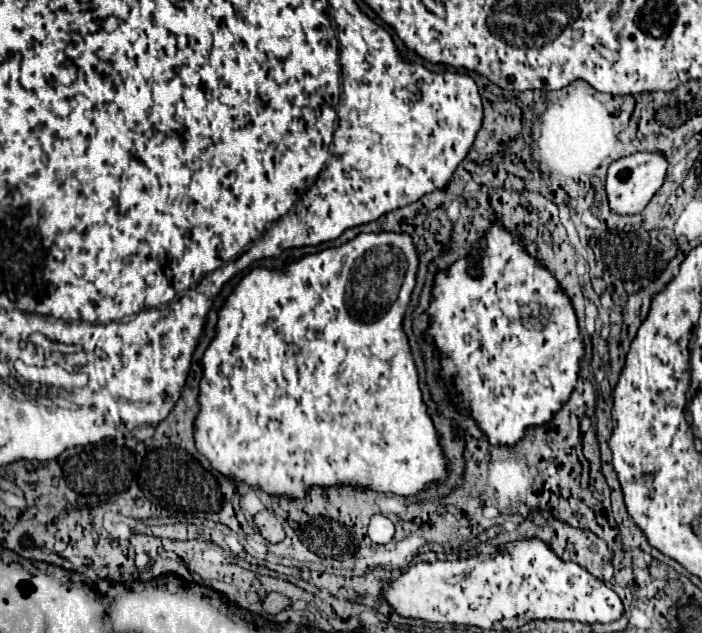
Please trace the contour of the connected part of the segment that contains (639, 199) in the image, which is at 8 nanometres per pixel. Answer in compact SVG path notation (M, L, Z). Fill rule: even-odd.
M634 153L614 161L608 167L608 177L606 177L606 197L610 211L618 215L640 213L648 205L648 201L656 195L656 191L662 187L666 179L666 167L668 161L660 153Z

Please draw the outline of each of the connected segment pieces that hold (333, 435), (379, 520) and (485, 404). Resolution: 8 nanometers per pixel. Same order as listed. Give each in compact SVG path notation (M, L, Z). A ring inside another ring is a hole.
M380 231L380 233L358 233L354 239L342 243L338 247L328 247L328 249L322 249L318 253L304 255L304 257L300 257L296 261L288 261L282 269L254 269L246 277L242 277L240 283L234 287L234 291L226 297L226 301L218 309L216 335L210 341L208 349L204 351L204 357L202 357L202 365L204 367L202 367L202 379L200 379L200 385L198 385L198 407L200 407L200 411L198 411L196 419L194 419L194 443L196 443L198 453L210 461L210 467L216 469L222 477L226 477L226 479L230 479L234 483L246 483L246 485L250 485L254 489L264 491L270 497L288 497L288 499L304 497L308 493L308 489L312 489L316 485L322 487L322 489L336 487L336 485L348 485L348 487L354 487L354 489L372 489L372 491L378 491L378 493L394 493L394 495L400 495L400 497L418 495L420 491L428 489L430 485L444 485L446 479L448 479L448 475L450 475L448 457L442 451L442 445L438 443L438 431L434 429L434 423L432 423L432 419L428 415L428 409L426 409L426 405L422 401L422 391L418 387L418 371L416 371L416 365L414 365L414 357L412 357L412 351L410 351L408 337L406 337L406 333L402 329L404 313L408 309L408 303L410 303L410 297L412 297L412 291L414 291L414 285L416 285L416 273L418 273L418 251L416 251L416 245L414 245L412 237L408 233Z
M376 515L376 517L372 517L372 521L370 521L368 535L370 535L372 543L386 545L386 543L390 543L392 537L394 537L394 525L392 525L392 521L390 521L388 517Z
M492 223L484 235L482 249L484 255L478 261L482 277L478 281L466 273L470 259L460 259L448 273L436 275L434 301L428 309L428 337L442 351L444 379L456 385L454 401L460 407L470 407L472 417L494 445L510 447L522 439L524 429L550 421L570 397L578 379L584 345L570 299L560 293L554 275L538 265L536 259L528 257L516 235L504 231L500 223Z

